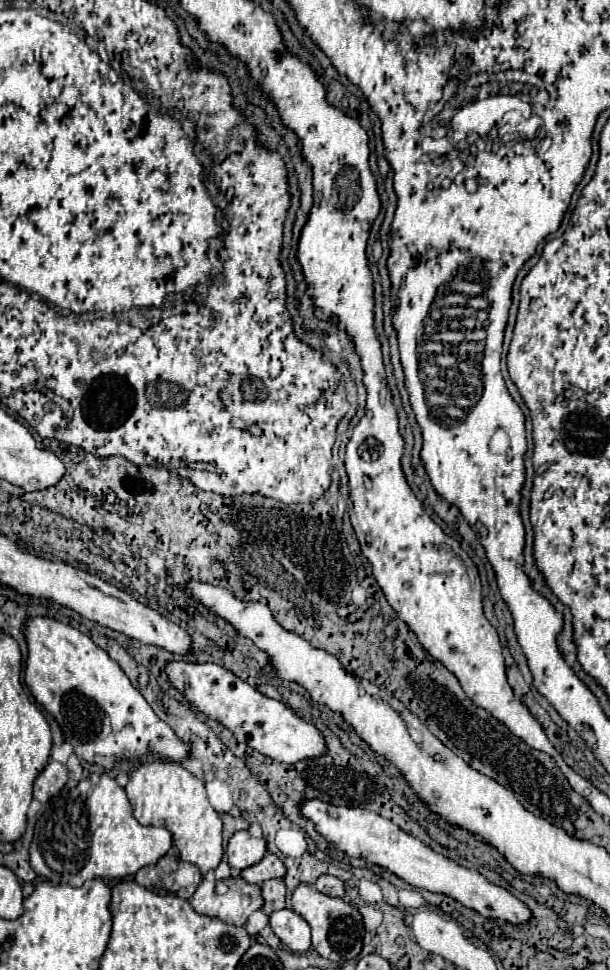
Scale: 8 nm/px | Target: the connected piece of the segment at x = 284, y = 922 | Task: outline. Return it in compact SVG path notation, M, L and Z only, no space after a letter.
M280 909L270 915L270 927L278 939L292 951L308 951L310 943L310 925L292 909Z

